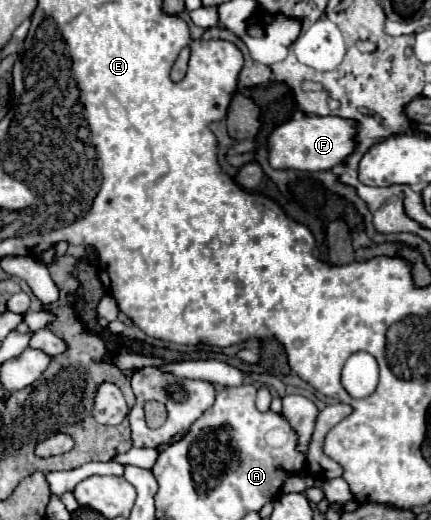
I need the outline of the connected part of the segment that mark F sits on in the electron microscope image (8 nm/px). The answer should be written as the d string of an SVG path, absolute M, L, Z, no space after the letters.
M298 110L270 134L270 164L272 168L292 168L306 172L330 170L340 162L346 162L348 156L356 150L356 126L358 124L354 124L354 120L342 120L340 116L310 116Z

